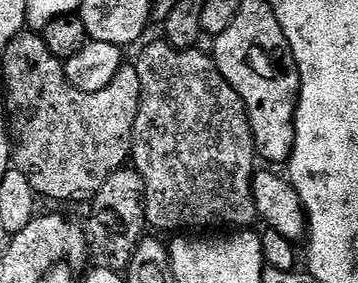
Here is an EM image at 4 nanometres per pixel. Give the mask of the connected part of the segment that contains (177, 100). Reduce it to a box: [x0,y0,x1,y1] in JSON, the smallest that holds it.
[130,40,258,231]

